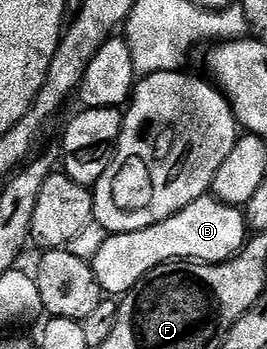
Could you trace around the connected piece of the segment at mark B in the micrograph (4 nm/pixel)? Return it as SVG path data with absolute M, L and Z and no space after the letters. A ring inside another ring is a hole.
M207 194L184 206L184 210L172 214L167 220L156 222L144 230L107 235L104 246L100 246L93 258L92 267L103 293L118 298L135 288L156 266L171 262L223 264L246 245L247 239L243 209L223 204Z

